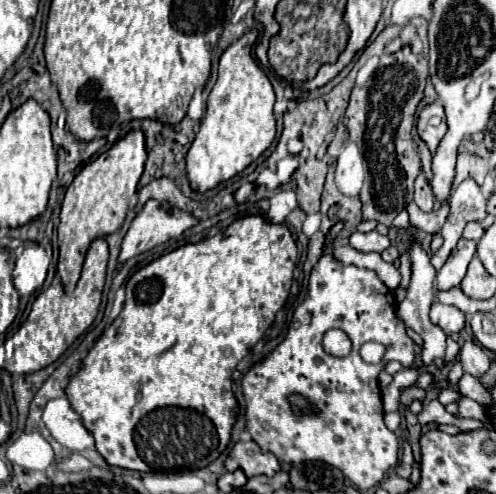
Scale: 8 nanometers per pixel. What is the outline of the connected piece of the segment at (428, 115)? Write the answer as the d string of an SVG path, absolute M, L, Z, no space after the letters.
M432 102L426 108L422 108L418 122L416 122L416 130L418 130L418 136L430 148L430 152L434 152L446 130L444 108L440 106L440 102Z

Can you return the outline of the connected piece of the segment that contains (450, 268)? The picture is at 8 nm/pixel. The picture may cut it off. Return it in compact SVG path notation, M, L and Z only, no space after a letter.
M460 238L456 250L450 254L446 264L436 274L436 288L450 290L450 288L460 286L462 278L466 276L466 268L470 264L470 260L474 258L474 254L476 254L476 242Z

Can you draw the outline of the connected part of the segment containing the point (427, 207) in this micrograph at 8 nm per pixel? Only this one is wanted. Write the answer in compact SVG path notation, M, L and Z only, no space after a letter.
M420 174L416 178L416 190L414 190L414 202L418 204L418 208L422 212L430 212L432 210L432 204L434 204L434 194L432 194L432 188L426 180L424 174Z

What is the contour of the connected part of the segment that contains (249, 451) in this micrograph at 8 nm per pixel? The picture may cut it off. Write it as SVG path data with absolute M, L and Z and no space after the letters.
M252 440L250 442L237 442L232 452L228 454L226 466L230 472L240 468L248 478L258 476L258 474L274 476L280 470L280 462L276 460L276 456L270 452L264 454L258 448L258 444Z

